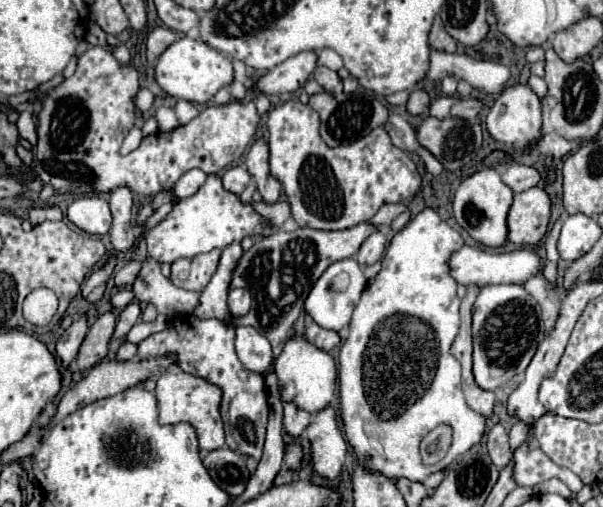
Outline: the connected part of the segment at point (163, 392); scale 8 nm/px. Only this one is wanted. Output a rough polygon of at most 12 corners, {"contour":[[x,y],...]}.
{"contour":[[170,367],[154,395],[162,425],[190,423],[200,453],[224,447],[222,391]]}

